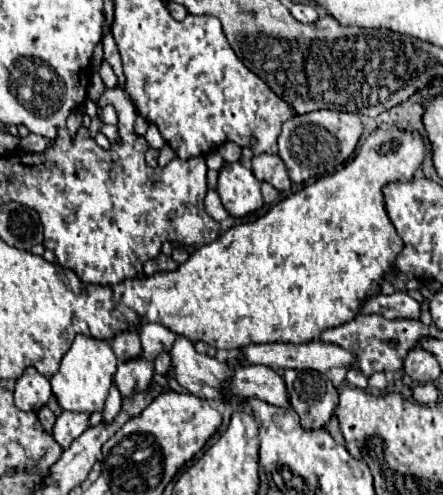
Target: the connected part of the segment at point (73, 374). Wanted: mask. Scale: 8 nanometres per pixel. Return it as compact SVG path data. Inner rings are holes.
M77 334L69 352L61 360L61 368L51 378L53 394L57 396L59 406L63 410L73 410L73 412L103 410L115 370L117 370L117 356L113 354L111 344L107 340L97 340L87 334Z

